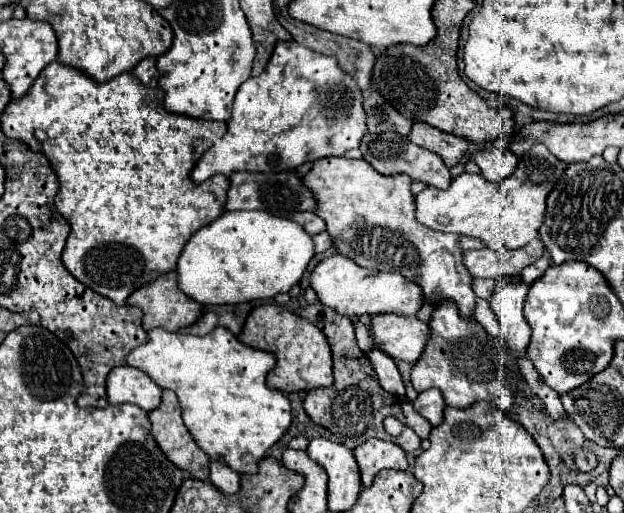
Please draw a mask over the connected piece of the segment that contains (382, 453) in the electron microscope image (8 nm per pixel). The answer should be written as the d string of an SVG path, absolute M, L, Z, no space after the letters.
M370 438L362 446L354 450L358 468L360 468L360 478L362 484L368 488L376 476L376 472L384 468L394 468L394 470L406 470L406 454L402 448L398 448L394 442L386 442L380 438Z

